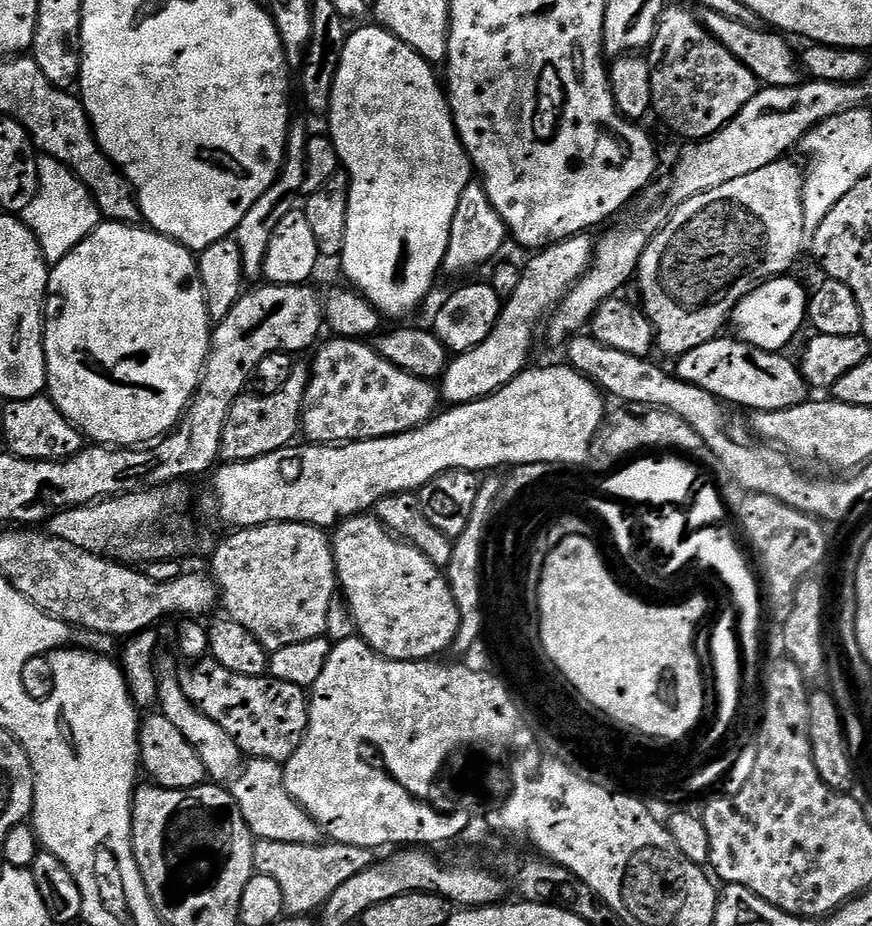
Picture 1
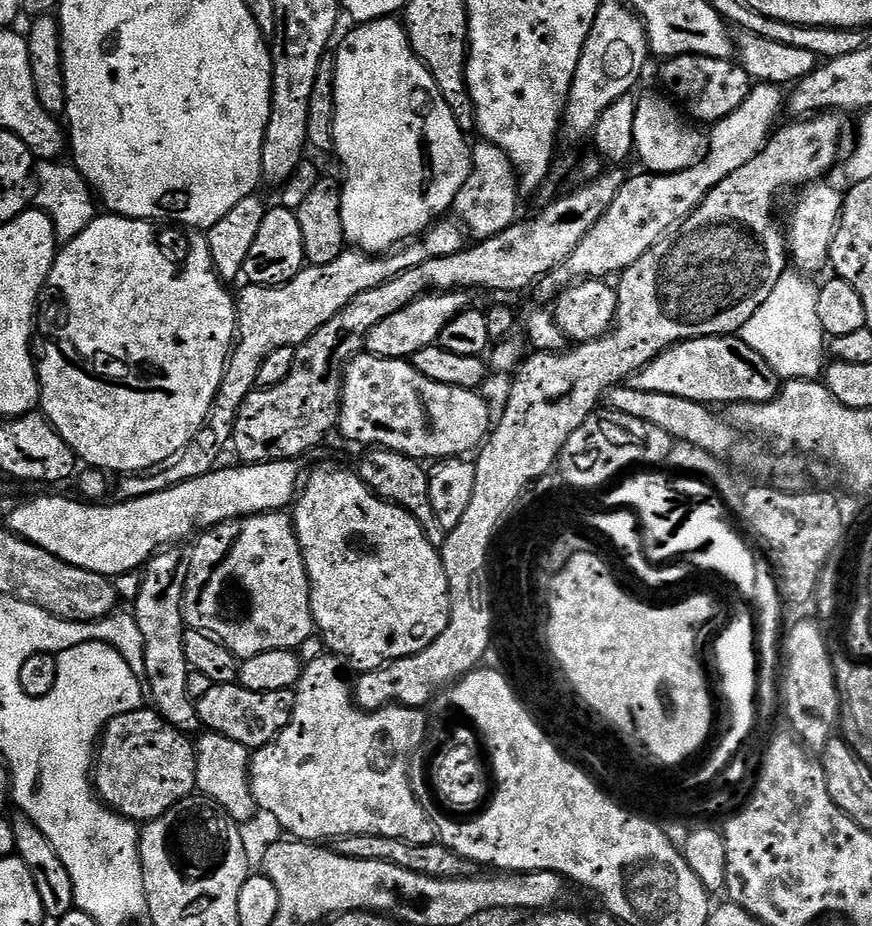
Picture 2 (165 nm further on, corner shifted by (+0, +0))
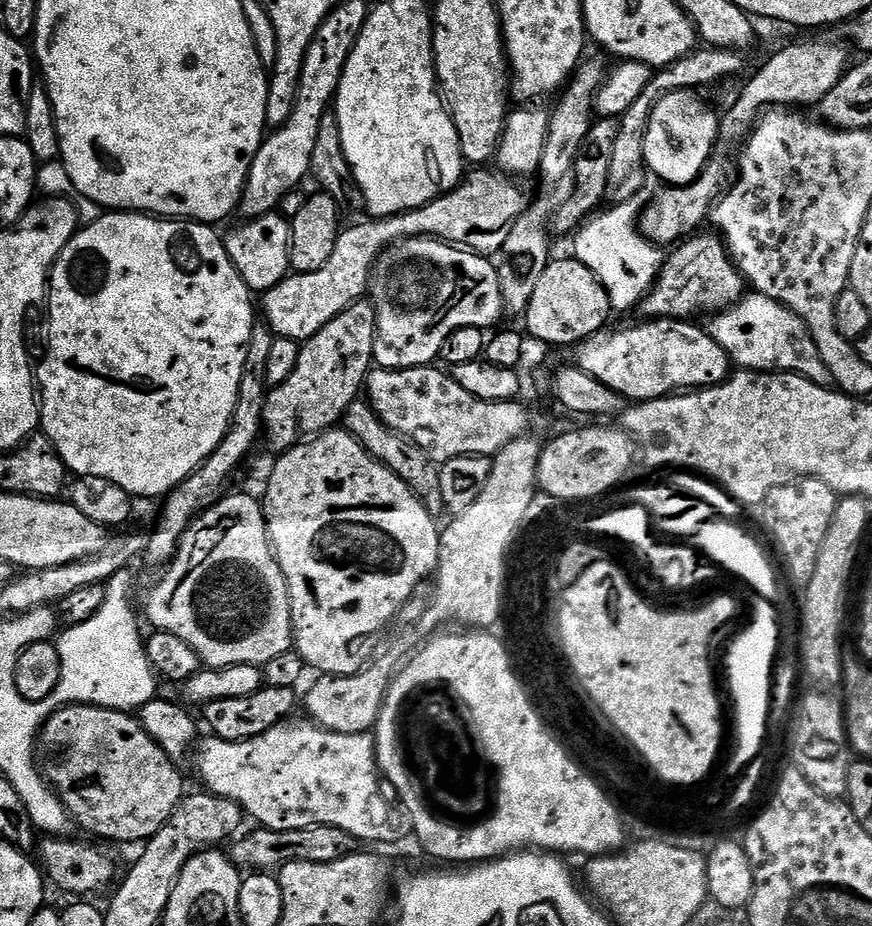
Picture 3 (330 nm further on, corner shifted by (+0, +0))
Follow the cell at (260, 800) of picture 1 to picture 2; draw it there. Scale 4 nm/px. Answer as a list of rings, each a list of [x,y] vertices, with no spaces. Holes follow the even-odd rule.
[[[205,731],[194,740],[196,749],[196,787],[201,797],[210,798],[211,803],[221,808],[231,820],[247,826],[258,816],[256,799],[252,793],[250,779],[250,750],[234,738],[226,738],[217,732]]]

